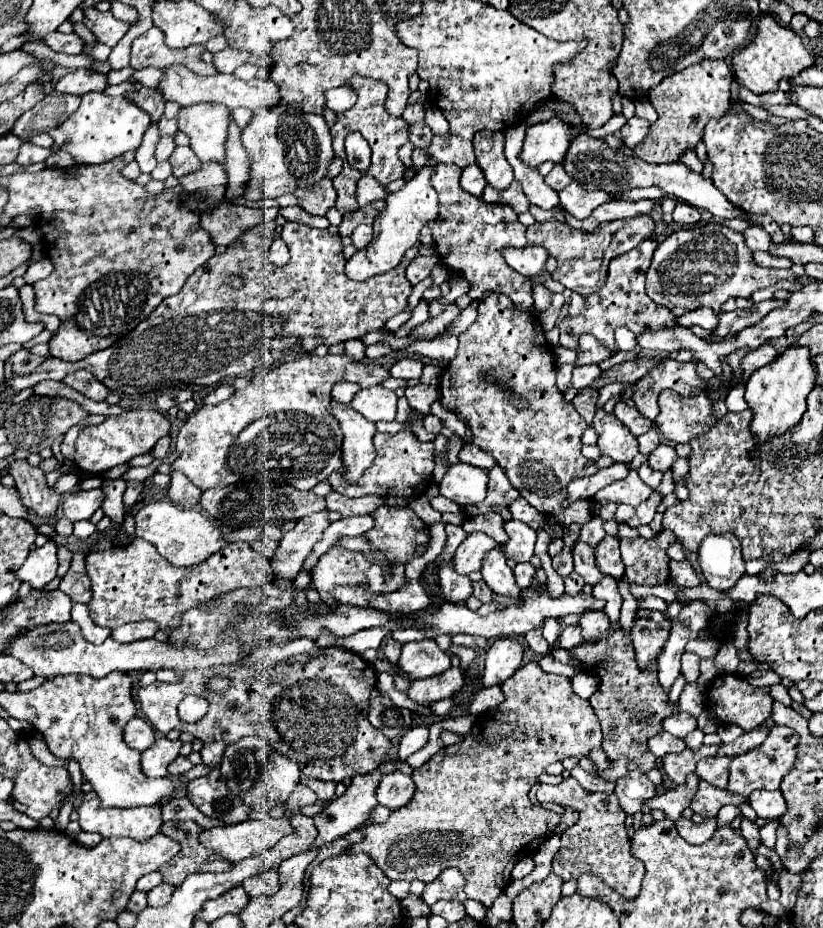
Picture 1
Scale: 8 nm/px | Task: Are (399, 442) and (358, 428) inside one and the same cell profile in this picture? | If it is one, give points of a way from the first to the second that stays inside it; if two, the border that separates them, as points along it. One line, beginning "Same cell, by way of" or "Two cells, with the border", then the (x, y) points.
Two cells, with the border (343, 468), (344, 476), (348, 483), (357, 483), (361, 480), (366, 469), (373, 465), (375, 459), (373, 438), (377, 433)

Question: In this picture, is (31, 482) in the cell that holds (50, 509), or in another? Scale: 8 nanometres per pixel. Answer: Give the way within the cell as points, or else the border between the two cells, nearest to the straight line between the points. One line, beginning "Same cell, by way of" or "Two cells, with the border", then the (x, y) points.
Same cell, by way of (35, 506)

